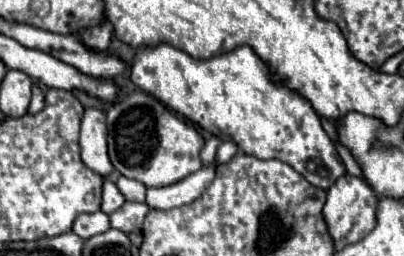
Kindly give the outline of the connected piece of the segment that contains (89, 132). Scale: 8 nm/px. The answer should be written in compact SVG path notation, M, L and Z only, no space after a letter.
M94 107L84 111L82 125L80 125L80 149L82 161L94 173L108 177L114 171L114 165L108 157L106 145L106 113Z

